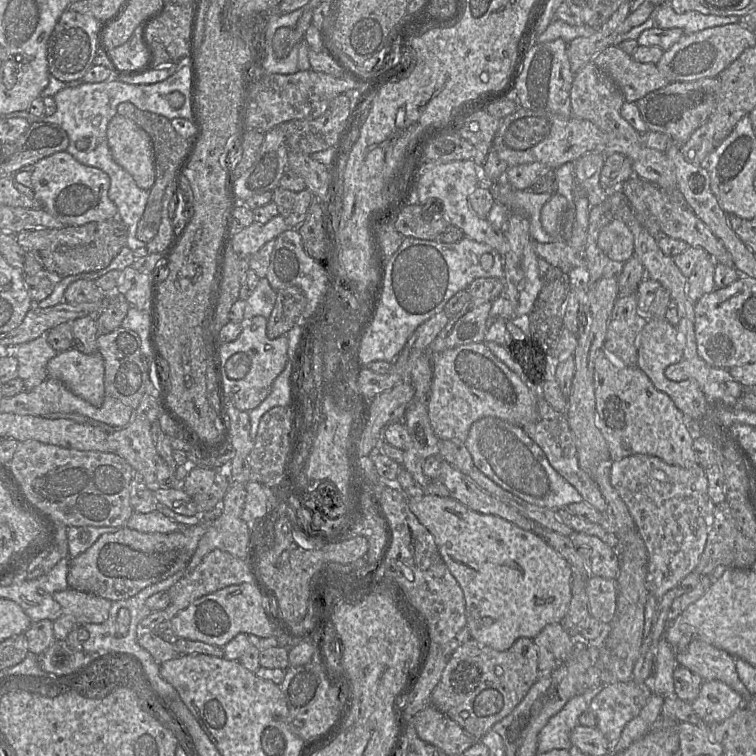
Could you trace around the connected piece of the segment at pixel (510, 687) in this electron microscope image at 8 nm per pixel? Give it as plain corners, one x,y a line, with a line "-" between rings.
522,637
506,651
497,651
474,639
460,645
448,658
441,679
431,695
431,705
461,726
472,738
481,740
523,700
539,677
538,650
533,639

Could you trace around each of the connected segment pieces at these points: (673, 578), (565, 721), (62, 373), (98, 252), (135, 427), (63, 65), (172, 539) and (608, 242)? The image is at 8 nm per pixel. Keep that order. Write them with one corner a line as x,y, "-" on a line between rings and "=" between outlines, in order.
635,454
611,463
610,482
626,504
645,543
650,591
659,600
694,571
704,551
716,506
708,495
705,469
699,464
692,468
682,468
667,464
655,456
=
600,685
571,698
564,707
552,716
538,735
537,754
544,754
554,749
569,750
571,731
579,724
579,716
589,710
592,699
604,688
=
74,347
58,354
47,364
48,378
66,386
76,396
95,407
103,404
104,362
99,352
84,354
=
119,216
105,221
89,222
79,226
26,229
16,234
17,243
42,263
45,273
53,279
54,284
55,281
59,281
67,276
98,271
107,267
119,254
120,250
127,246
127,237
127,226
=
135,414
125,427
108,433
111,452
125,459
139,472
146,486
155,492
160,488
156,476
157,450
151,435
151,423
=
67,9
60,16
47,42
49,73
62,82
82,79
93,66
97,51
96,34
99,20
95,17
=
213,513
200,515
198,525
177,532
142,533
123,526
114,533
101,535
89,549
71,560
67,574
69,588
111,601
124,600
185,569
214,517
=
615,218
601,229
597,244
614,264
620,266
634,255
633,234
620,219

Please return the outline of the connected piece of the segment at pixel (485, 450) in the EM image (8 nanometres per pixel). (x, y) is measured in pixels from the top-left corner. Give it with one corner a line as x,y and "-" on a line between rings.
496,417
474,422
464,442
474,465
496,485
524,501
553,510
583,501
580,493
550,465
541,448
522,427

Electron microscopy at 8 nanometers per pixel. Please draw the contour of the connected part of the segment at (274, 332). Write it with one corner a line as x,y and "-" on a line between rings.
291,286
277,291
276,302
267,319
267,336
275,339
287,332
295,325
297,318
306,306
306,297
298,286

